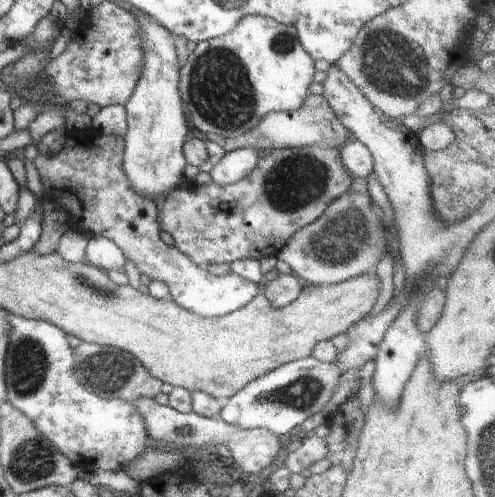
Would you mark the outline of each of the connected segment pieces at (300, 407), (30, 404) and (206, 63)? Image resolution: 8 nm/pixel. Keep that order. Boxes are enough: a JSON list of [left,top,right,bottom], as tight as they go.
[[216,356,347,439],[5,313,150,472],[179,15,316,139]]

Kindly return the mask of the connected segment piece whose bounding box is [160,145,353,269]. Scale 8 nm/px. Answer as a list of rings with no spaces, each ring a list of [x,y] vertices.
[[[318,145],[308,148],[285,148],[274,149],[272,152],[262,154],[257,160],[254,170],[250,174],[239,180],[233,185],[222,185],[210,182],[206,185],[199,185],[192,179],[186,179],[180,188],[177,188],[170,196],[167,196],[163,202],[162,212],[162,226],[172,235],[172,238],[176,240],[176,248],[180,249],[180,252],[187,254],[198,266],[207,268],[209,264],[227,264],[233,263],[242,259],[256,259],[262,260],[262,258],[277,256],[277,254],[284,248],[284,245],[289,242],[292,236],[295,235],[297,230],[303,229],[307,224],[314,222],[325,210],[326,207],[333,200],[341,197],[348,190],[352,189],[351,182],[353,178],[342,164],[340,158],[339,148],[325,149]]]

